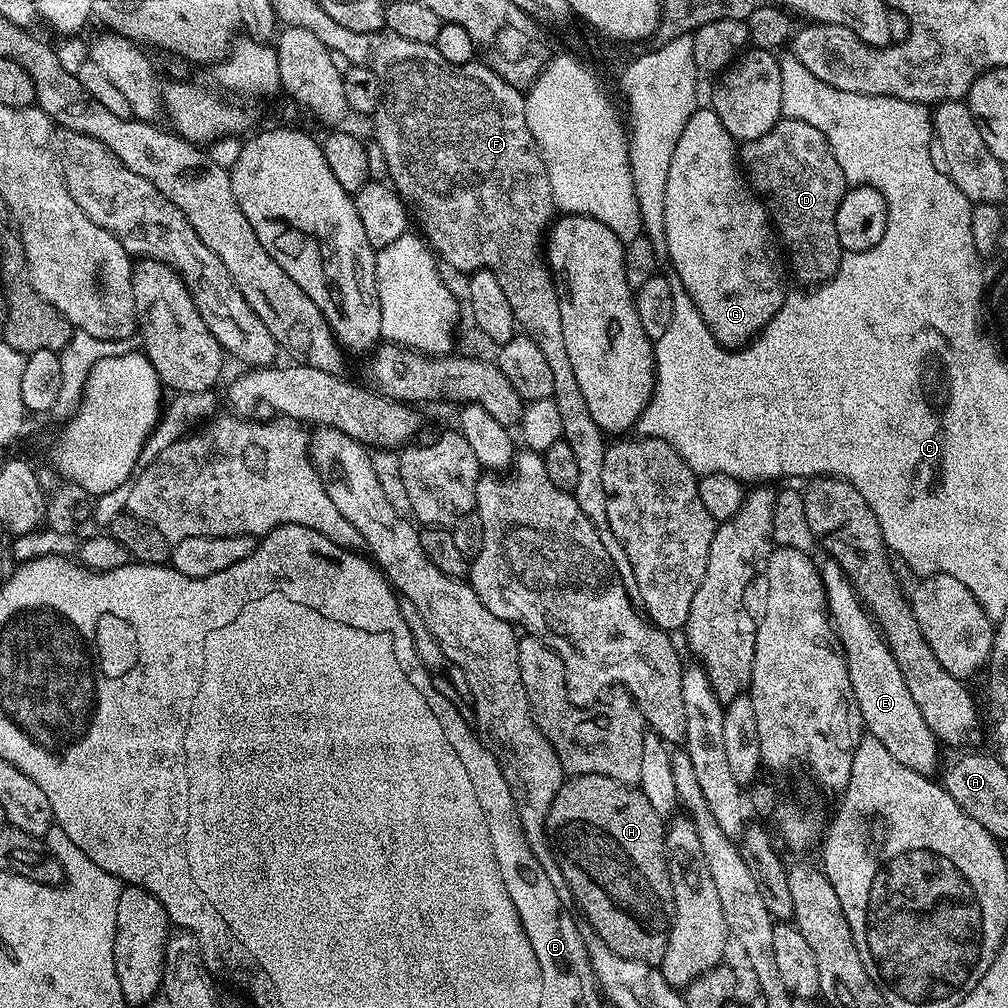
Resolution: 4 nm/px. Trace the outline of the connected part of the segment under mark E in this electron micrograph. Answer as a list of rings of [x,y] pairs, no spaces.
[[[821,559],[818,569],[828,605],[828,618],[832,621],[833,633],[850,674],[854,708],[862,724],[864,719],[864,724],[868,727],[865,728],[867,735],[878,738],[878,742],[882,742],[882,746],[886,746],[886,750],[890,750],[890,754],[894,754],[894,758],[898,758],[902,766],[910,766],[910,770],[923,776],[932,776],[935,768],[937,771],[942,752],[936,735],[932,733],[930,726],[926,726],[926,718],[922,718],[922,710],[918,710],[914,698],[910,698],[910,690],[906,690],[906,678],[902,678],[902,670],[898,670],[894,654],[890,654],[880,629],[864,611],[864,605],[860,603],[838,562]]]

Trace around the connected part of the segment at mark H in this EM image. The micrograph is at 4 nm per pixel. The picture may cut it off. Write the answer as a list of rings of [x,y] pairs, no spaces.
[[[582,774],[581,776],[570,776],[565,779],[564,785],[554,794],[554,806],[550,806],[550,814],[546,814],[546,830],[548,831],[548,842],[552,845],[552,853],[558,862],[558,870],[562,870],[562,878],[566,880],[566,886],[570,886],[575,907],[580,907],[583,919],[622,958],[630,958],[634,962],[643,964],[659,965],[660,959],[666,954],[666,946],[670,938],[672,929],[672,916],[674,910],[674,894],[670,886],[670,874],[668,873],[668,859],[664,853],[664,833],[666,831],[665,821],[662,813],[654,810],[650,802],[646,799],[646,794],[642,794],[639,787],[631,784],[623,784],[614,778],[606,778],[602,774]]]

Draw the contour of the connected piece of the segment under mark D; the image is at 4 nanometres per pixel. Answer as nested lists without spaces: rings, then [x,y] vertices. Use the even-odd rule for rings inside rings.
[[[782,118],[766,134],[762,134],[762,138],[743,141],[738,148],[738,160],[749,185],[768,210],[772,227],[786,253],[787,267],[800,283],[797,285],[828,283],[840,265],[842,249],[838,242],[836,215],[838,206],[850,187],[848,179],[842,174],[842,166],[838,166],[838,158],[834,158],[830,150],[828,139],[808,122]]]

